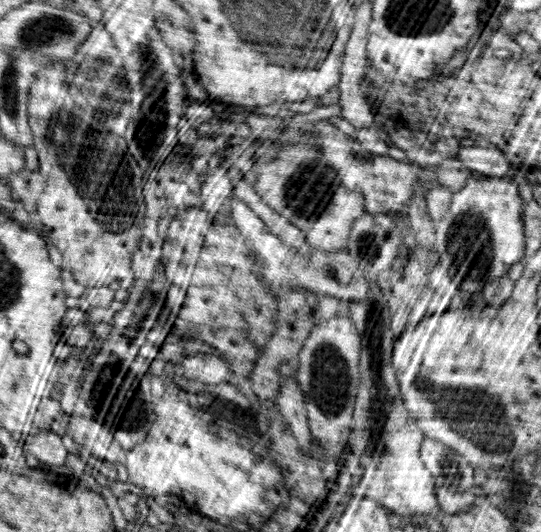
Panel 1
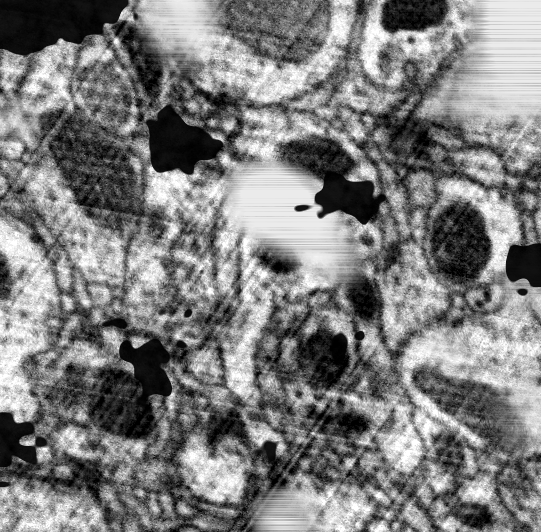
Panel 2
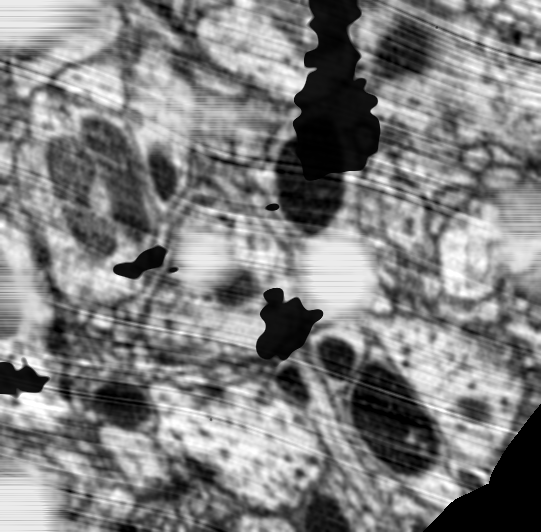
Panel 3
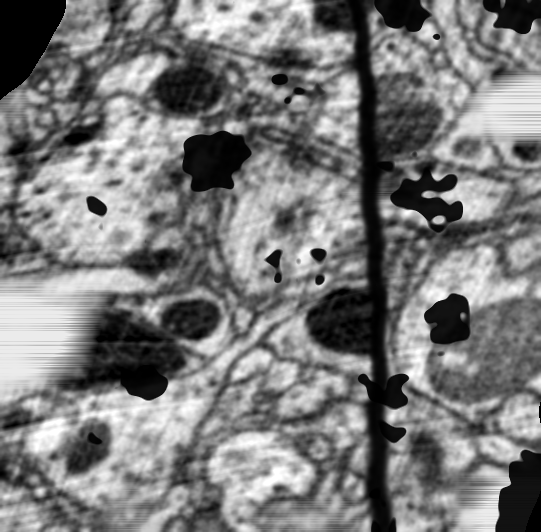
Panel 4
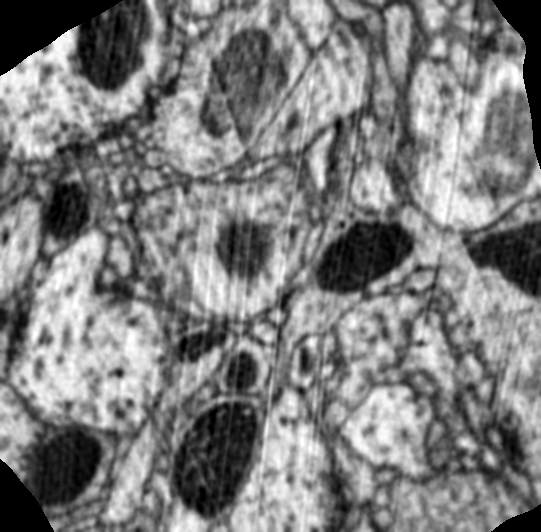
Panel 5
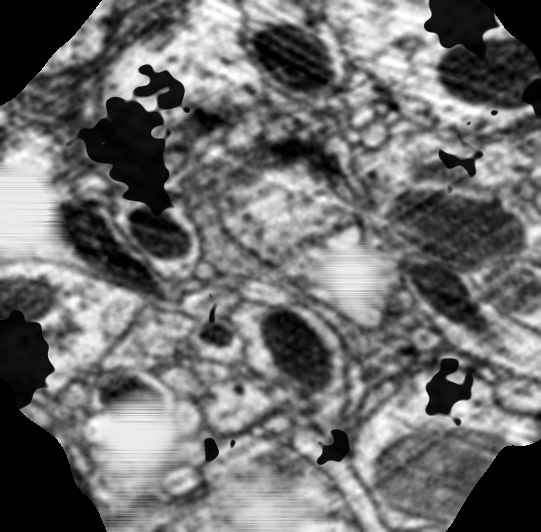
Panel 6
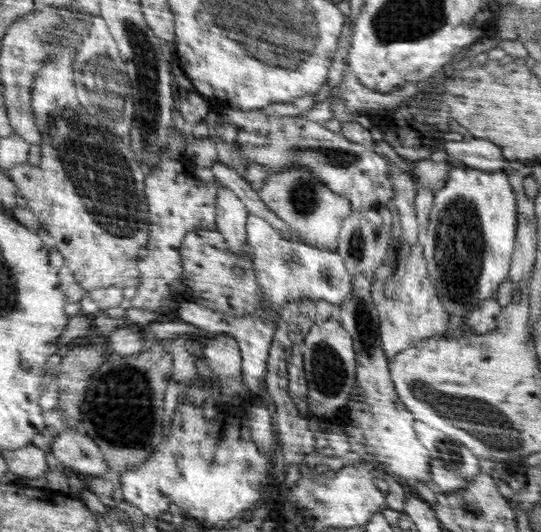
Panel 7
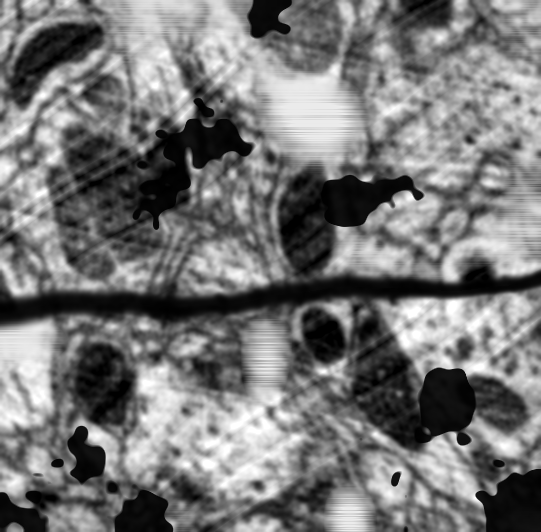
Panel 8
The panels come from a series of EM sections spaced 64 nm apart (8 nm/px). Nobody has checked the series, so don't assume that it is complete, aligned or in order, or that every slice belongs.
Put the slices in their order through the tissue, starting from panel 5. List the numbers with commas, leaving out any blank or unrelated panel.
5, 3, 4, 8, 6, 1, 7, 2

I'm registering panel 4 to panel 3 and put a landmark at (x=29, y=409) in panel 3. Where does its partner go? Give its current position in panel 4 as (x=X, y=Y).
(x=207, y=4)

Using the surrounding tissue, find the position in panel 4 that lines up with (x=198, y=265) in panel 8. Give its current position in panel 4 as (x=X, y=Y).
(x=334, y=188)

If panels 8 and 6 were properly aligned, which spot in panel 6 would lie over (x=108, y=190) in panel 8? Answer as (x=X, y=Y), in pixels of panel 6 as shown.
(x=456, y=225)

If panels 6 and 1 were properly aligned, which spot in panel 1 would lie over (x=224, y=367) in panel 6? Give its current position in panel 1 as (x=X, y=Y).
(x=389, y=216)

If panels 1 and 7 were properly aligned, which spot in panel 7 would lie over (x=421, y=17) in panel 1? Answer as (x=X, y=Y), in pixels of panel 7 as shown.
(x=416, y=21)

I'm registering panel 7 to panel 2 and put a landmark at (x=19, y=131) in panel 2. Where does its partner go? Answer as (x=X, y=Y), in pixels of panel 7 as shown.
(x=25, y=131)

